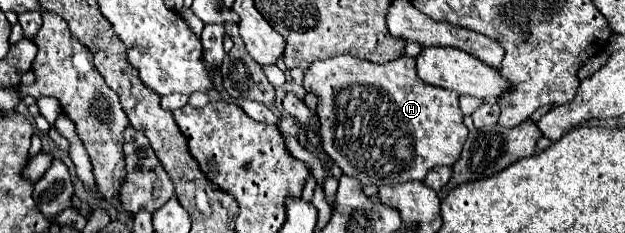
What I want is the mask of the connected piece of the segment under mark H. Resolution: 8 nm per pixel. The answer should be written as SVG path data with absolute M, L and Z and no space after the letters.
M352 55L316 61L306 69L304 89L318 95L322 149L362 185L422 181L432 167L454 165L468 137L458 95L418 79L412 57L382 65Z

